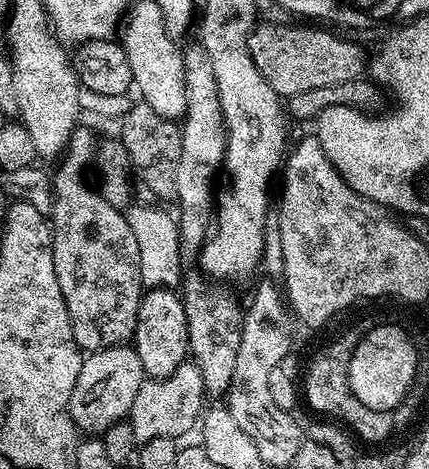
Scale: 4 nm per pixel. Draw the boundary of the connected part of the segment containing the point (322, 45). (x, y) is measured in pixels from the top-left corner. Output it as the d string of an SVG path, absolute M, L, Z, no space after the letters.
M268 21L257 24L248 37L248 46L262 75L266 75L266 83L274 87L276 94L281 99L287 99L298 95L298 91L310 91L310 87L334 87L334 83L346 83L365 76L364 73L364 49L360 45L351 45L343 41L336 33L330 33L326 29L310 29L306 25L275 25Z

